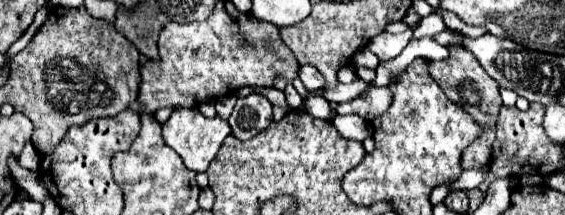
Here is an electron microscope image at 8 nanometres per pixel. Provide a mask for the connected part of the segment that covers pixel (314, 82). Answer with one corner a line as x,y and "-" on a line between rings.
302,65
300,71
298,71
298,77
300,77
300,81
304,83
304,87
308,91
320,91
320,89
324,89
324,77
322,77
322,73
316,67
312,67
312,65

